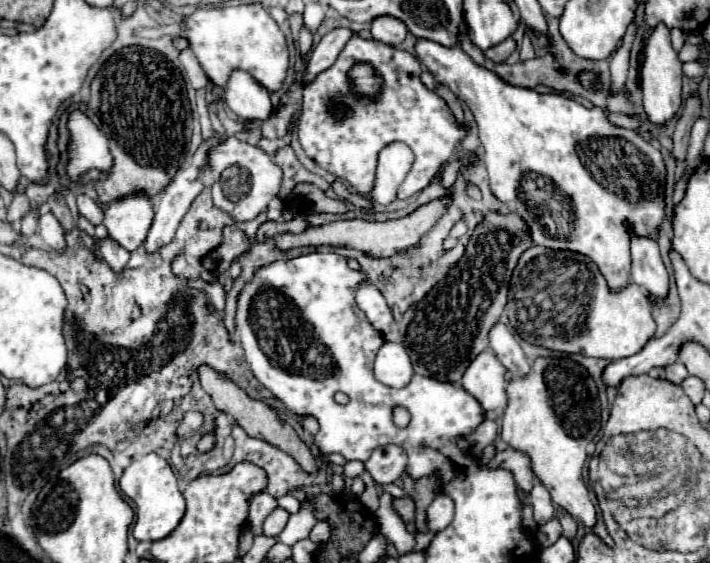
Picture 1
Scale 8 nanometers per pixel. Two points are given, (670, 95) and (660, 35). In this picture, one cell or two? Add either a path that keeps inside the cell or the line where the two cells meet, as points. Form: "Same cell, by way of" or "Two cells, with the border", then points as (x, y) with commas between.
Same cell, by way of (662, 62)

